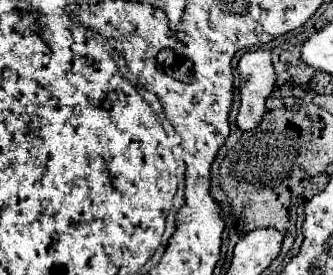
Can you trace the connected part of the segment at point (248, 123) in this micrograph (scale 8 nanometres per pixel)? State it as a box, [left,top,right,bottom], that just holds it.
[236,51,276,131]

